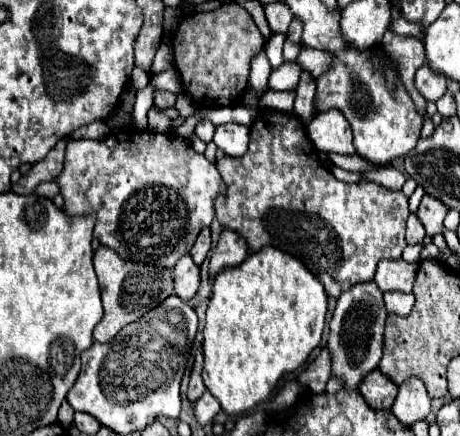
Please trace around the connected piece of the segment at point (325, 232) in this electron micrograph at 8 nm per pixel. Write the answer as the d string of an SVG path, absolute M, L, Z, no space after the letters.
M259 109L259 113L255 115L253 119L253 125L251 125L251 141L249 141L249 149L243 157L221 157L215 161L225 185L227 185L227 193L225 195L219 195L215 199L215 215L217 215L217 221L221 223L221 227L225 229L231 229L231 231L237 231L245 241L247 241L247 247L251 251L259 251L263 247L275 247L275 249L281 249L293 257L297 257L325 287L325 293L329 297L339 297L343 291L347 291L349 287L353 287L355 283L363 283L363 281L371 281L373 275L375 275L375 269L377 269L377 263L381 259L401 259L401 253L405 249L405 221L409 217L409 207L407 207L407 197L401 193L401 191L391 191L387 189L385 185L379 185L375 181L361 181L361 183L345 183L345 181L339 181L333 177L333 173L319 161L319 155L315 151L315 147L311 145L309 137L307 137L307 131L305 131L305 125L299 121L297 115L293 113L279 113L275 109Z

